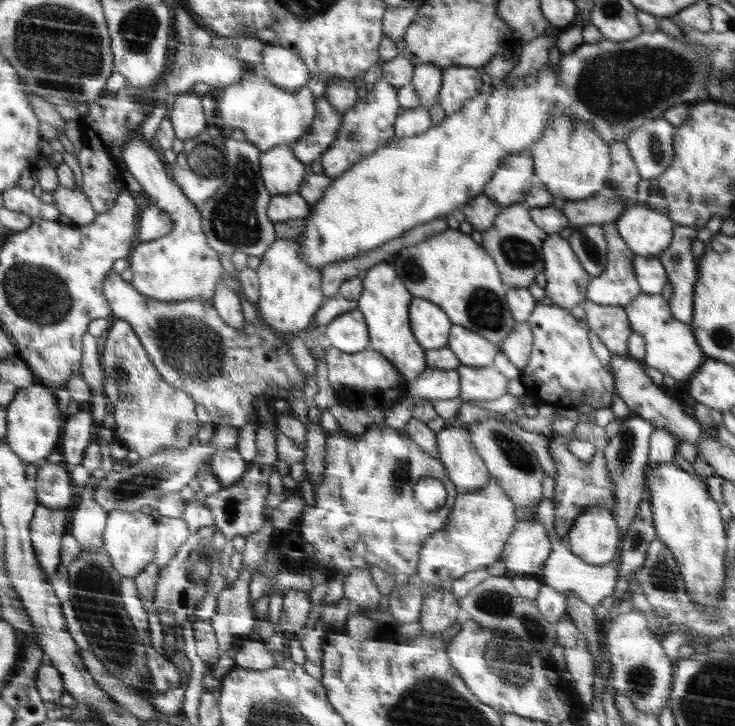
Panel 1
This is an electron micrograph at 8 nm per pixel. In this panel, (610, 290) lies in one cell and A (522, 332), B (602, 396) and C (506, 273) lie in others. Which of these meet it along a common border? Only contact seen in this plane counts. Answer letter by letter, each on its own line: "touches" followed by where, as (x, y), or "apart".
A: apart
B: apart
C: apart

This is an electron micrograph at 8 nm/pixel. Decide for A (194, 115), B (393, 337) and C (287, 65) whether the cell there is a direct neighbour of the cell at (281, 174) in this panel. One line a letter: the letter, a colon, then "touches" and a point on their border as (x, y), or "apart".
A: apart
B: apart
C: apart

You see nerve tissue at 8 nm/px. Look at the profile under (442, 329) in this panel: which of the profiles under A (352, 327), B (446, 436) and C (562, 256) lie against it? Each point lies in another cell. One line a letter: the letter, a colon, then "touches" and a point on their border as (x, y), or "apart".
A: apart
B: apart
C: apart

